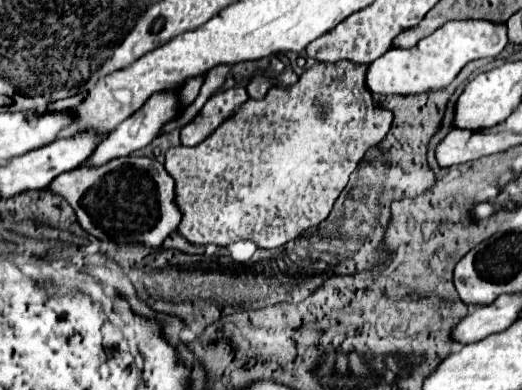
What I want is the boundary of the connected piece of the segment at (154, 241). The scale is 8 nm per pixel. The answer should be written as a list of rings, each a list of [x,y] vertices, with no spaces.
[[[126,155],[98,169],[80,165],[74,171],[58,175],[48,187],[52,193],[68,199],[80,225],[98,239],[138,241],[158,247],[182,221],[178,205],[174,205],[174,179],[166,173],[164,165],[154,165],[154,158]]]

